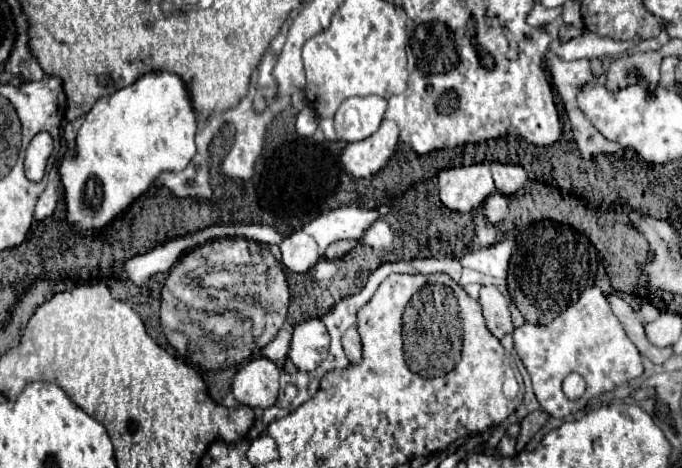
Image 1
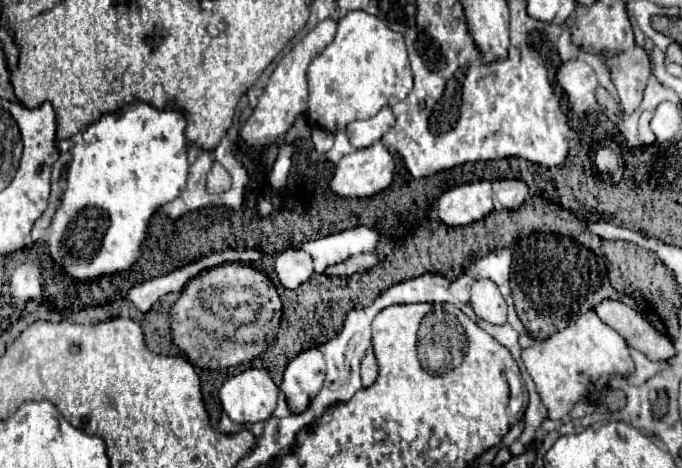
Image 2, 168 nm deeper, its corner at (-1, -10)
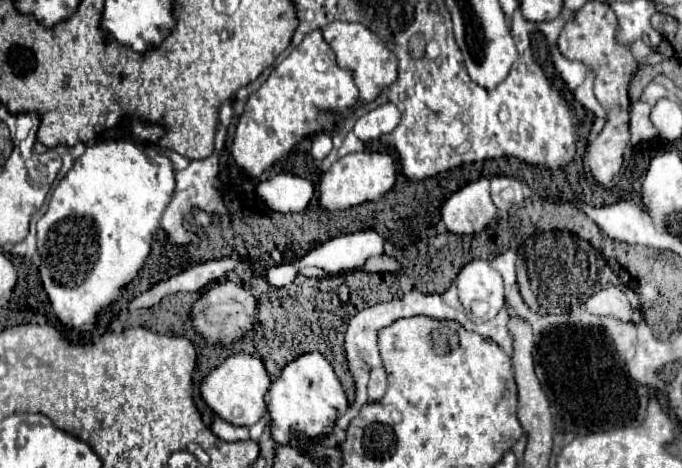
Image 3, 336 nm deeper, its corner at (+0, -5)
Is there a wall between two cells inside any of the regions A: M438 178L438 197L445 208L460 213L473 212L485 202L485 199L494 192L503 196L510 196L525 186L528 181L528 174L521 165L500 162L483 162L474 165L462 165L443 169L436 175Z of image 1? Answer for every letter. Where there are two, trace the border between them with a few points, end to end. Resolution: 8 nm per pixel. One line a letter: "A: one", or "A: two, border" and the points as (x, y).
A: two, border (489, 163), (489, 170), (496, 191)

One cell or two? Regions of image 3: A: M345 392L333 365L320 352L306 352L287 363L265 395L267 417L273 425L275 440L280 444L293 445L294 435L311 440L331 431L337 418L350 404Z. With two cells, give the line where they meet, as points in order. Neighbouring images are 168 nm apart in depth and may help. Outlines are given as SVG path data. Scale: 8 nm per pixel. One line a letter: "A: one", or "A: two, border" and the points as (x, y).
A: one

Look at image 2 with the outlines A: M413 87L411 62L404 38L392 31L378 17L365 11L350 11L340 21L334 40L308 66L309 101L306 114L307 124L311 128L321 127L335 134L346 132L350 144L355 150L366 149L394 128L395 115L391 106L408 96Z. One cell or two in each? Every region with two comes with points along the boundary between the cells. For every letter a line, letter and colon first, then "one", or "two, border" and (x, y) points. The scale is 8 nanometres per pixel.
A: two, border (390, 106), (384, 106), (368, 118), (352, 120), (345, 127), (345, 131)

